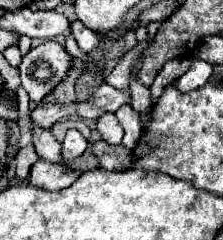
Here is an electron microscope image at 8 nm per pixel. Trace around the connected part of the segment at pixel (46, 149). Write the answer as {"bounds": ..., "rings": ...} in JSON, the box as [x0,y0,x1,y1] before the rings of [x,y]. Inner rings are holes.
{"bounds":[33,127,69,167],"rings":[[[33,127],[33,145],[37,149],[39,159],[45,159],[49,163],[57,163],[57,165],[69,167],[67,161],[61,155],[61,143],[57,143],[57,139],[51,135],[49,129]]]}

